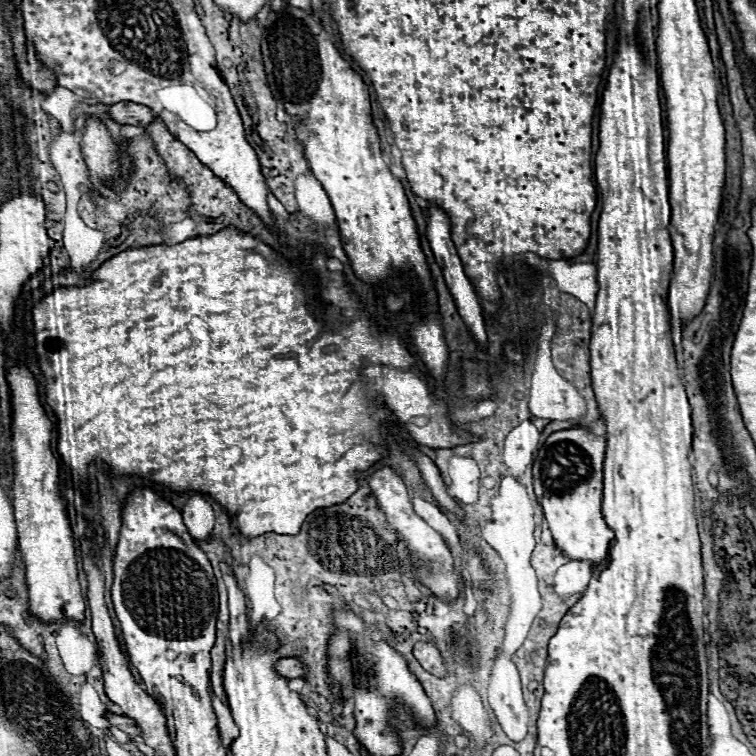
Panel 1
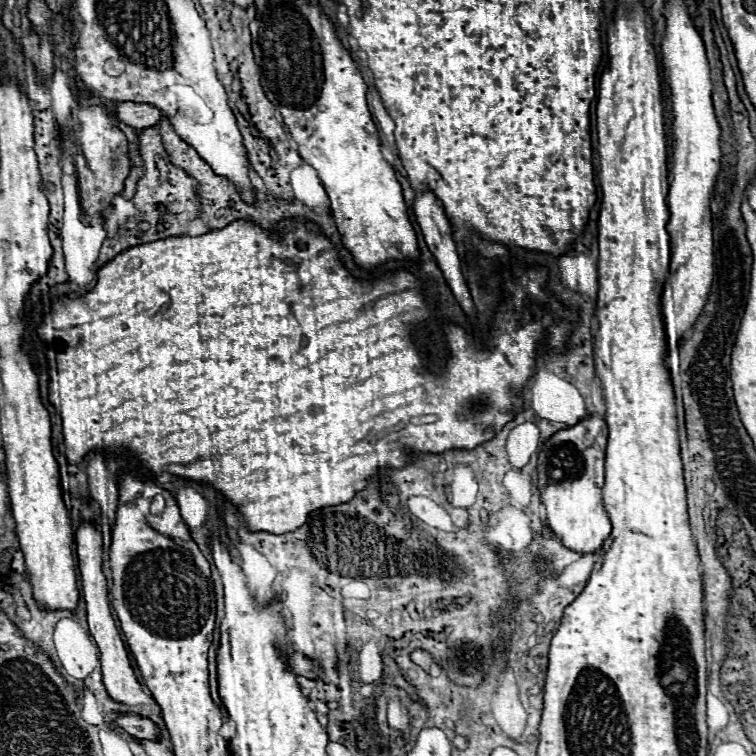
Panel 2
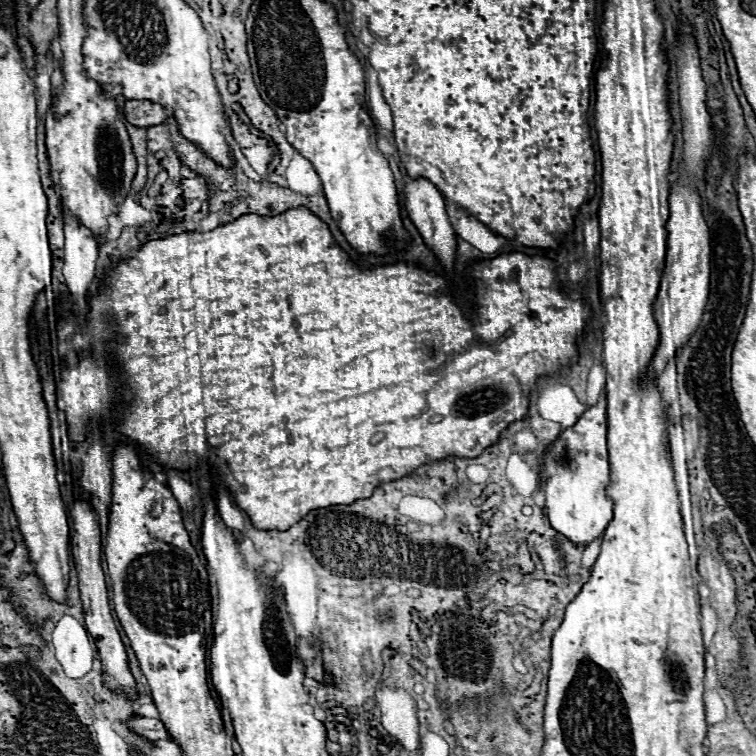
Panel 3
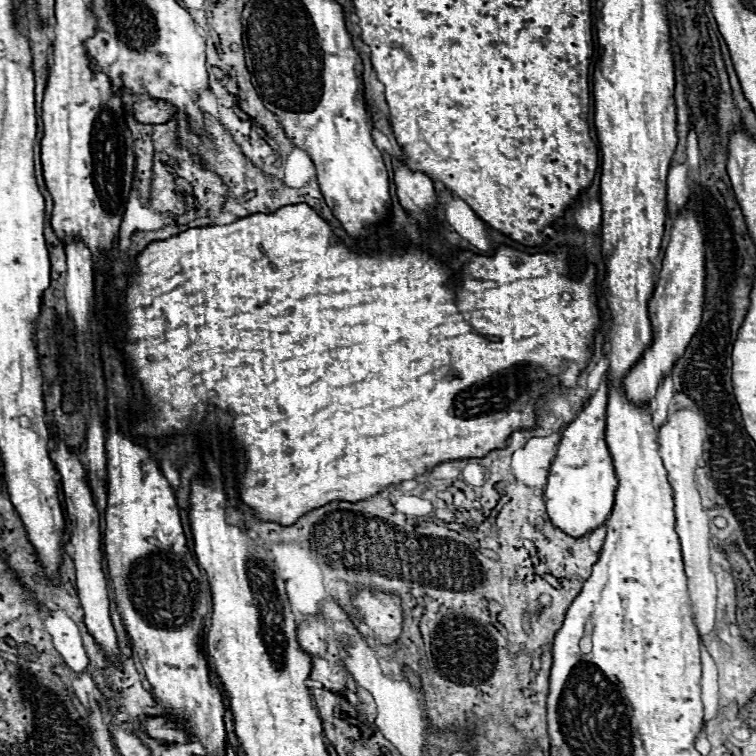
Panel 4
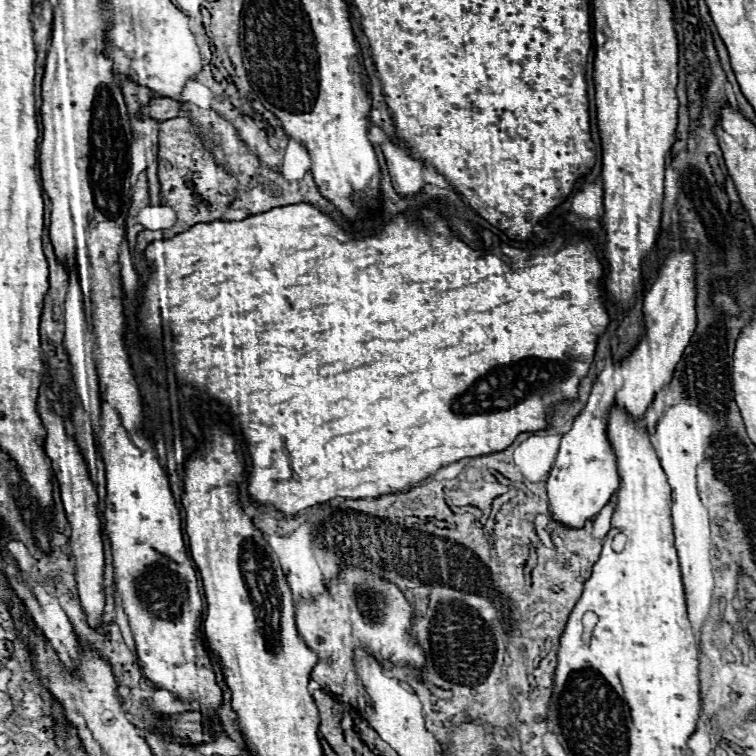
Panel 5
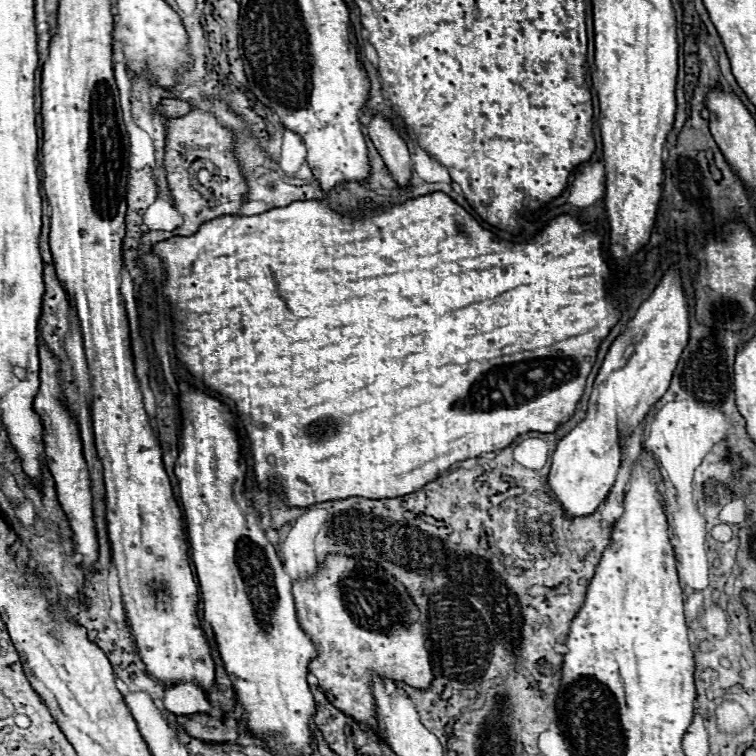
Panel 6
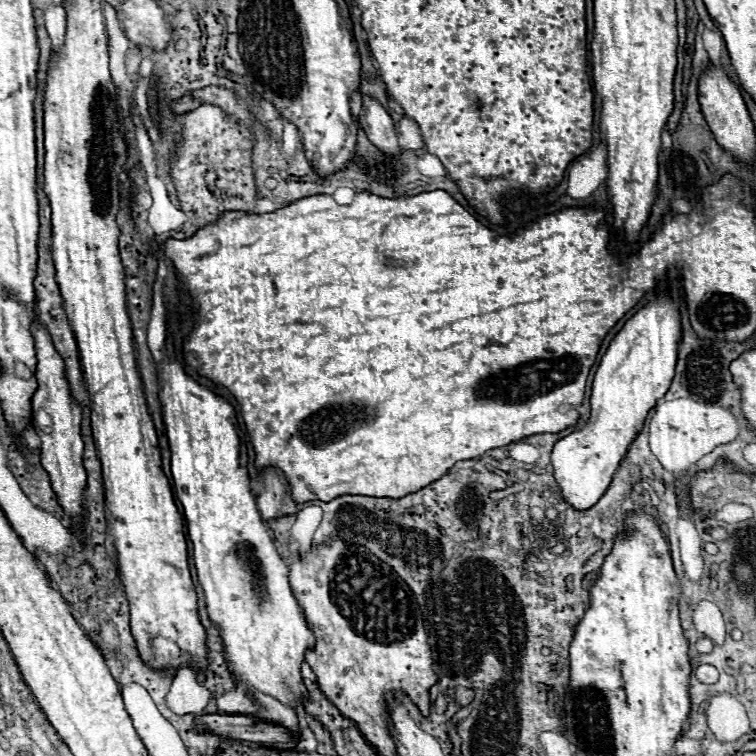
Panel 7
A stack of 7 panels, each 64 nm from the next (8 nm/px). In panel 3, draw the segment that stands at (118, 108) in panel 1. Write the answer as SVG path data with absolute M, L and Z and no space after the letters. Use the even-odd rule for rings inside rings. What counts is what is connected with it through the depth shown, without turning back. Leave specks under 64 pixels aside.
M128 100L122 106L122 114L128 124L148 128L148 126L158 126L164 124L168 118L168 112L150 100Z

